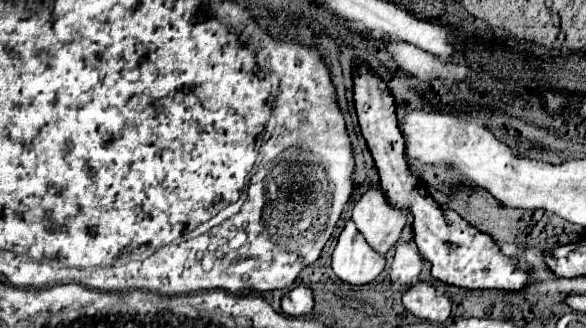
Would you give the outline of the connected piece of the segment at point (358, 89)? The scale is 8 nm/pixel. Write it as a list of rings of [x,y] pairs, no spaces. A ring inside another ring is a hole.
[[[358,62],[352,70],[354,82],[354,106],[358,114],[358,124],[366,144],[374,156],[376,168],[380,172],[380,186],[388,196],[392,206],[408,208],[414,216],[414,242],[420,254],[432,264],[432,278],[450,286],[468,288],[468,290],[524,290],[530,284],[532,266],[520,264],[518,258],[504,256],[496,242],[486,234],[470,226],[454,210],[442,210],[432,196],[424,190],[426,186],[410,172],[402,134],[398,130],[394,98],[386,82],[374,74],[364,62]],[[452,244],[454,248],[446,248]]]

